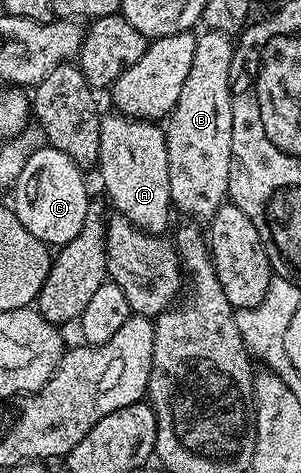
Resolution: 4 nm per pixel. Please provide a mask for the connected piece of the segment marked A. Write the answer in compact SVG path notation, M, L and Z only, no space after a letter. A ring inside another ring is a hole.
M118 113L104 114L99 120L101 139L97 172L103 178L103 187L111 198L114 210L125 216L137 229L148 235L162 236L167 226L170 228L173 204L169 193L169 157L167 156L167 137L164 128L158 122L146 119L133 119Z

